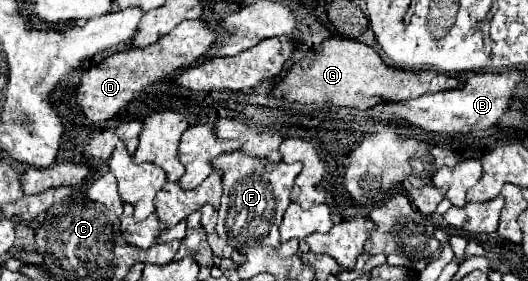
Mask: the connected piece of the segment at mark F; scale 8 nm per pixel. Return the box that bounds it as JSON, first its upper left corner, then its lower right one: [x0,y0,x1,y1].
[214,150,302,248]

